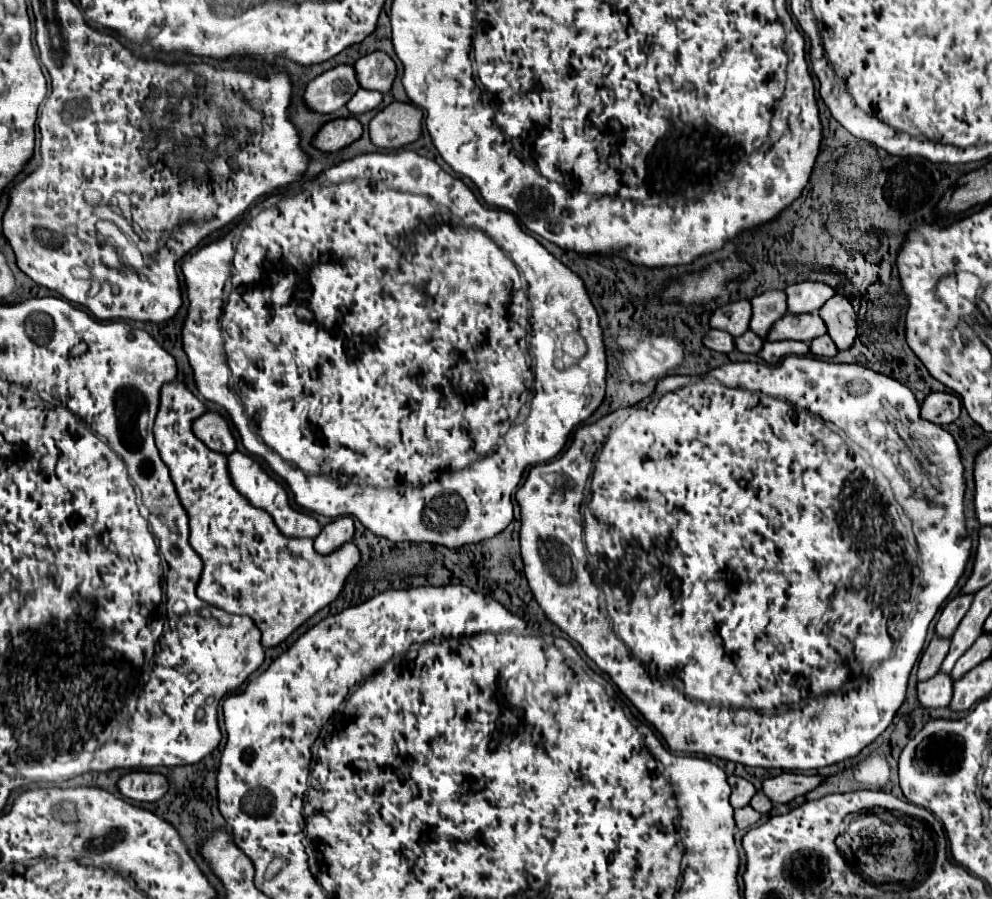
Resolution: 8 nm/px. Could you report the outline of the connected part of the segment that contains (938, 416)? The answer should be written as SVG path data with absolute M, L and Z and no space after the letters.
M946 392L928 394L920 404L920 414L932 424L952 424L960 416L960 400L956 394Z

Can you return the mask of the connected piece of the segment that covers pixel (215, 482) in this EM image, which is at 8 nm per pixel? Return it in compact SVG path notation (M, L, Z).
M174 380L162 386L160 410L154 424L156 446L164 464L170 468L170 476L174 480L180 502L190 516L190 546L200 554L204 562L204 570L198 582L198 598L230 614L250 616L262 632L262 646L270 648L286 640L300 624L304 624L310 616L314 616L338 596L342 584L346 582L346 576L350 574L350 568L358 564L358 548L354 548L354 542L348 542L330 556L318 556L314 554L314 542L310 538L282 536L264 510L250 506L246 498L234 490L228 478L226 456L210 452L206 444L202 444L194 432L190 432L190 420L202 412L206 412L204 404L182 382Z

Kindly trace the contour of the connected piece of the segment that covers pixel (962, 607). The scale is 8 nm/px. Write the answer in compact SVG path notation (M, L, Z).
M956 596L954 600L950 600L938 618L936 636L950 638L956 626L960 624L960 620L964 618L964 612L970 608L970 604L972 604L972 596Z

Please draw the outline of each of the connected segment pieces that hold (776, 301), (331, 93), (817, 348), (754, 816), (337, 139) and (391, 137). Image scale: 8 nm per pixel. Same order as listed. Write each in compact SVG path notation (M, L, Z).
M768 290L760 296L754 296L750 302L752 302L750 330L754 334L758 334L760 338L766 336L766 332L772 328L774 320L780 320L788 312L786 294L782 290Z
M340 64L320 76L316 76L304 90L304 104L308 110L318 114L330 114L344 108L350 94L358 90L354 80L354 68Z
M826 334L818 336L816 340L810 342L810 354L818 356L818 358L832 358L832 356L836 356L836 352L838 352L836 344Z
M750 806L734 810L734 822L736 822L736 828L740 828L740 830L754 826L758 822L758 818L760 818L760 814L754 812L754 808L750 808Z
M336 118L326 122L312 138L312 146L320 152L336 152L354 140L358 140L362 134L362 124L354 118Z
M392 102L380 110L368 126L374 146L402 148L422 134L422 110L408 102Z

